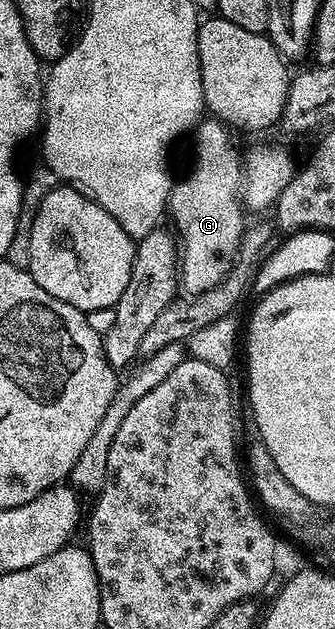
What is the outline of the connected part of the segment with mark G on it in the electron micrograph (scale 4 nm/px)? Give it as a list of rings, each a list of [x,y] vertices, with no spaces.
[[[207,116],[207,117],[204,117],[202,121],[200,121],[198,125],[194,127],[193,135],[194,134],[195,134],[195,155],[193,155],[191,158],[191,167],[188,168],[187,175],[185,175],[184,178],[180,180],[180,182],[178,179],[178,181],[176,181],[174,185],[172,185],[171,195],[169,195],[169,197],[167,198],[167,209],[166,209],[166,213],[169,215],[169,218],[171,214],[172,224],[170,223],[170,225],[173,227],[174,233],[177,235],[177,249],[179,252],[179,284],[180,284],[180,287],[182,287],[184,291],[187,289],[189,292],[188,295],[191,295],[191,296],[194,296],[196,294],[204,294],[206,290],[208,290],[209,288],[213,288],[216,284],[218,284],[219,282],[222,282],[223,279],[226,278],[228,274],[230,274],[231,267],[234,266],[235,259],[239,253],[239,243],[243,241],[243,232],[245,229],[245,221],[243,222],[243,214],[245,215],[245,207],[241,201],[241,187],[243,185],[243,168],[241,165],[241,150],[238,150],[238,148],[235,147],[235,142],[233,139],[231,139],[232,131],[228,129],[228,127],[224,126],[223,123],[219,121],[219,119]]]

